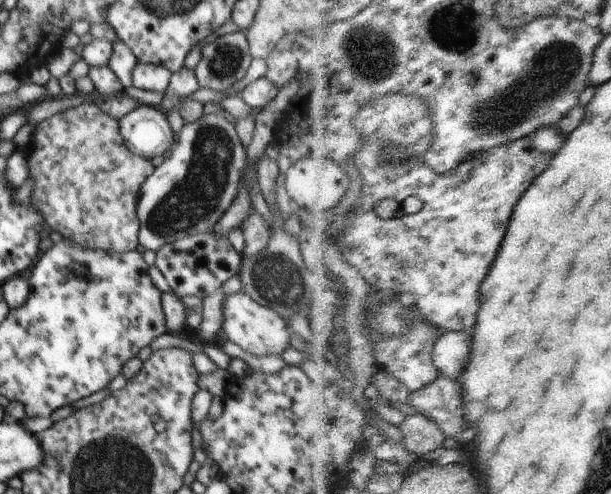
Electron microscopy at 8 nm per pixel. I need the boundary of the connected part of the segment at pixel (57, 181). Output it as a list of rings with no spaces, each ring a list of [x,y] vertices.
[[[95,102],[84,103],[59,112],[37,123],[33,142],[27,150],[29,180],[33,182],[31,208],[43,216],[43,222],[57,230],[65,240],[88,249],[110,252],[129,252],[139,246],[137,198],[144,180],[155,167],[149,159],[133,154],[119,132],[119,120],[103,112]]]

